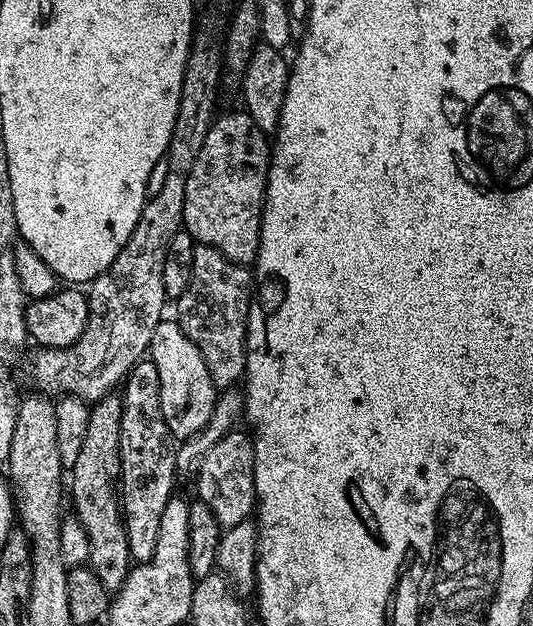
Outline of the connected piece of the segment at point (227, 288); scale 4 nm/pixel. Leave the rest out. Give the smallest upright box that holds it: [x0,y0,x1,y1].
[174,246,253,389]

